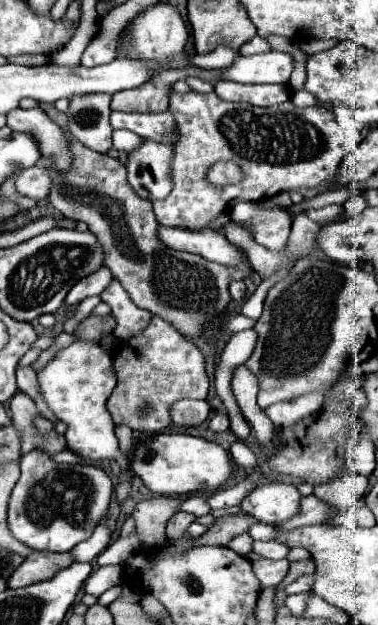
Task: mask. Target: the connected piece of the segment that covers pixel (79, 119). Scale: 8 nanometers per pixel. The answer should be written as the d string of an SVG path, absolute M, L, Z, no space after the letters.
M85 94L85 98L71 98L71 106L67 112L73 136L81 144L101 154L107 154L113 148L109 102L109 94Z

